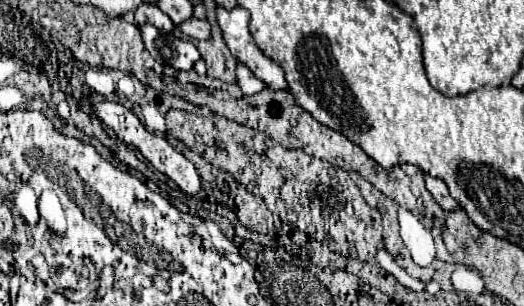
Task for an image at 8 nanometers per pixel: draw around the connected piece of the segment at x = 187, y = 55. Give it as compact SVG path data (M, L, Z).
M142 25L140 31L148 53L164 65L188 71L200 59L196 45L176 37L174 33L162 33L160 29L154 29L154 25Z

